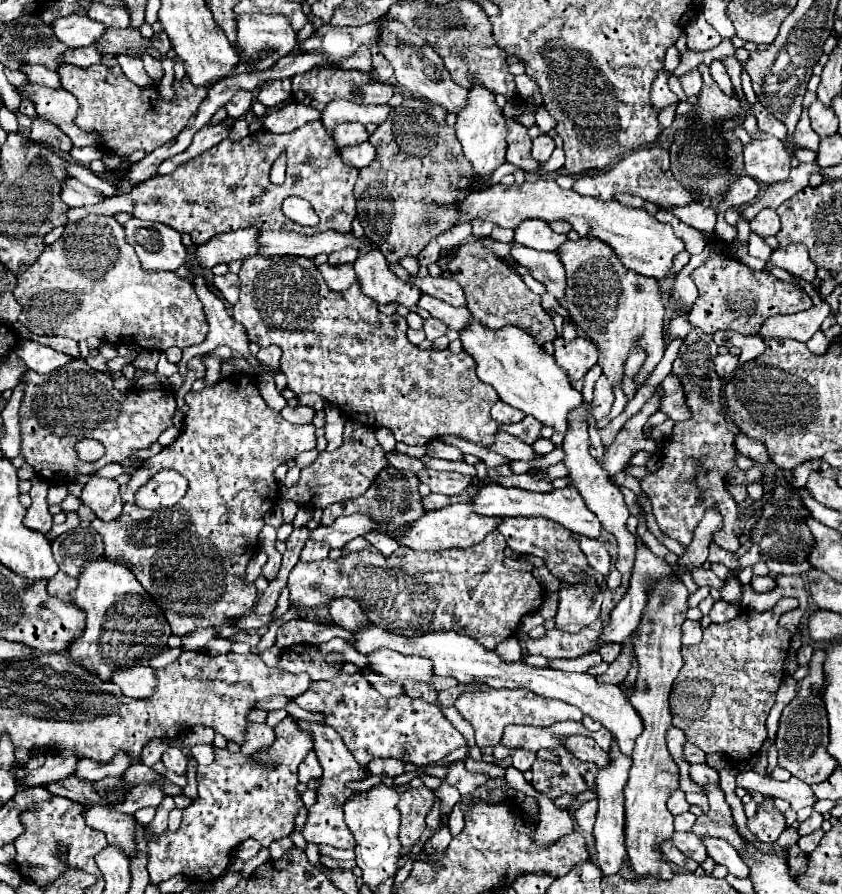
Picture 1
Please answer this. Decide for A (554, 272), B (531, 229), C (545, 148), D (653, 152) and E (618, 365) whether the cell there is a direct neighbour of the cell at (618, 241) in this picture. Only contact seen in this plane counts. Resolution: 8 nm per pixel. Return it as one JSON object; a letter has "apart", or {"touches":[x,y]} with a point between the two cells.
{"A":"apart","B":{"touches":[533,219]},"C":"apart","D":{"touches":[590,196]},"E":{"touches":[618,258]}}

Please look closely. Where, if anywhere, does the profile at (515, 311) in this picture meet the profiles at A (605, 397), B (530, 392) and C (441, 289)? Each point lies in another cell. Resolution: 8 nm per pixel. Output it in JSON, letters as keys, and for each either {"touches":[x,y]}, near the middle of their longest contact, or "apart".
{"A":"apart","B":{"touches":[507,325]},"C":{"touches":[461,288]}}

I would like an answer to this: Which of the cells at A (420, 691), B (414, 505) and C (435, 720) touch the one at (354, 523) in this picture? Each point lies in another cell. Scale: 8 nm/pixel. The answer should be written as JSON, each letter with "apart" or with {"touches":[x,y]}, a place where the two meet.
{"A":"apart","B":{"touches":[355,513]},"C":"apart"}

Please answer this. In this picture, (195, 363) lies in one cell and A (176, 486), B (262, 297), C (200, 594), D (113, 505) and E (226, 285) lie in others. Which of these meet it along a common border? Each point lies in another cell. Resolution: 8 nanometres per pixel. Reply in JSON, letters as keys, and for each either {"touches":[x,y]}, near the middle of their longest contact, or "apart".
{"A":"apart","B":"apart","C":{"touches":[184,395]},"D":"apart","E":"apart"}

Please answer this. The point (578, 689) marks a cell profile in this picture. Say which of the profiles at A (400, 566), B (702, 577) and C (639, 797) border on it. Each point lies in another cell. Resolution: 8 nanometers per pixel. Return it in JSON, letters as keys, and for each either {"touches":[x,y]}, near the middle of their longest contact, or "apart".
{"A":{"touches":[430,632]},"B":"apart","C":{"touches":[642,723]}}

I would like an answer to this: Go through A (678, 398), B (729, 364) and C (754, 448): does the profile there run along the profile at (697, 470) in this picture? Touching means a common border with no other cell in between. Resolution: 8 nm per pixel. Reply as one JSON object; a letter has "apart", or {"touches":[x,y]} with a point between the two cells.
{"A":{"touches":[685,397]},"B":{"touches":[714,368]},"C":{"touches":[734,443]}}

